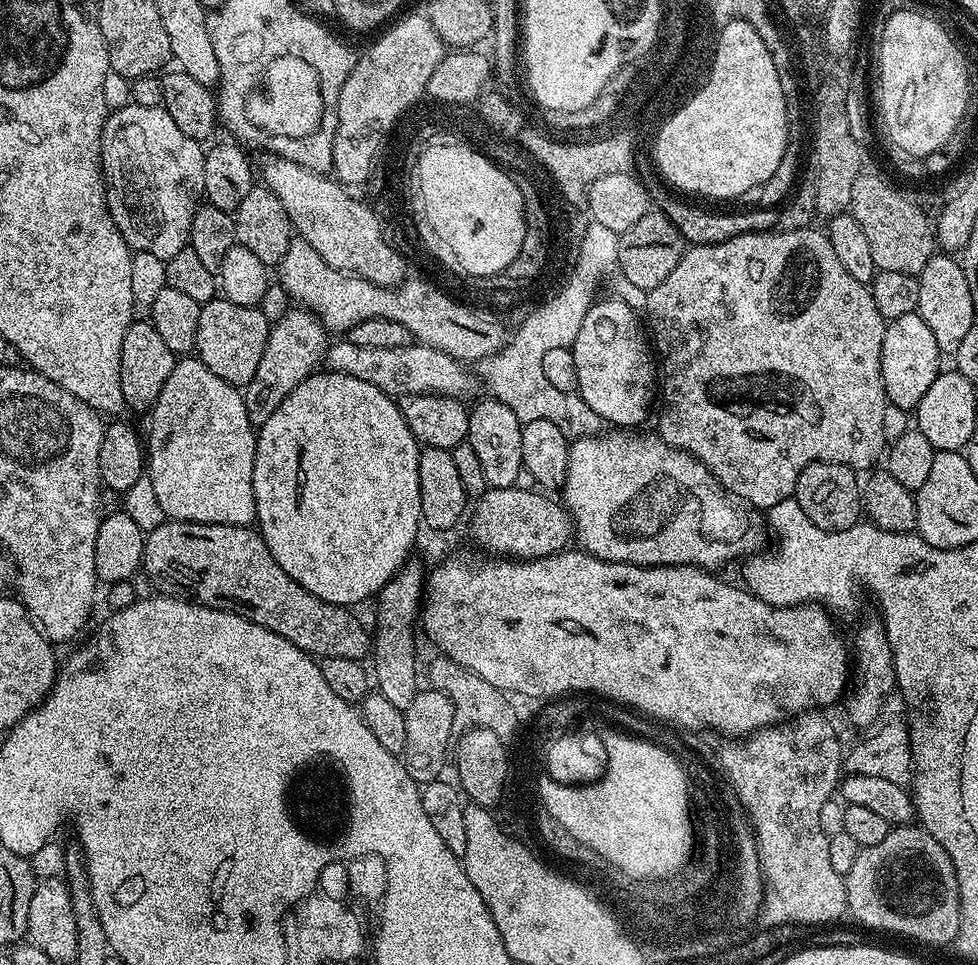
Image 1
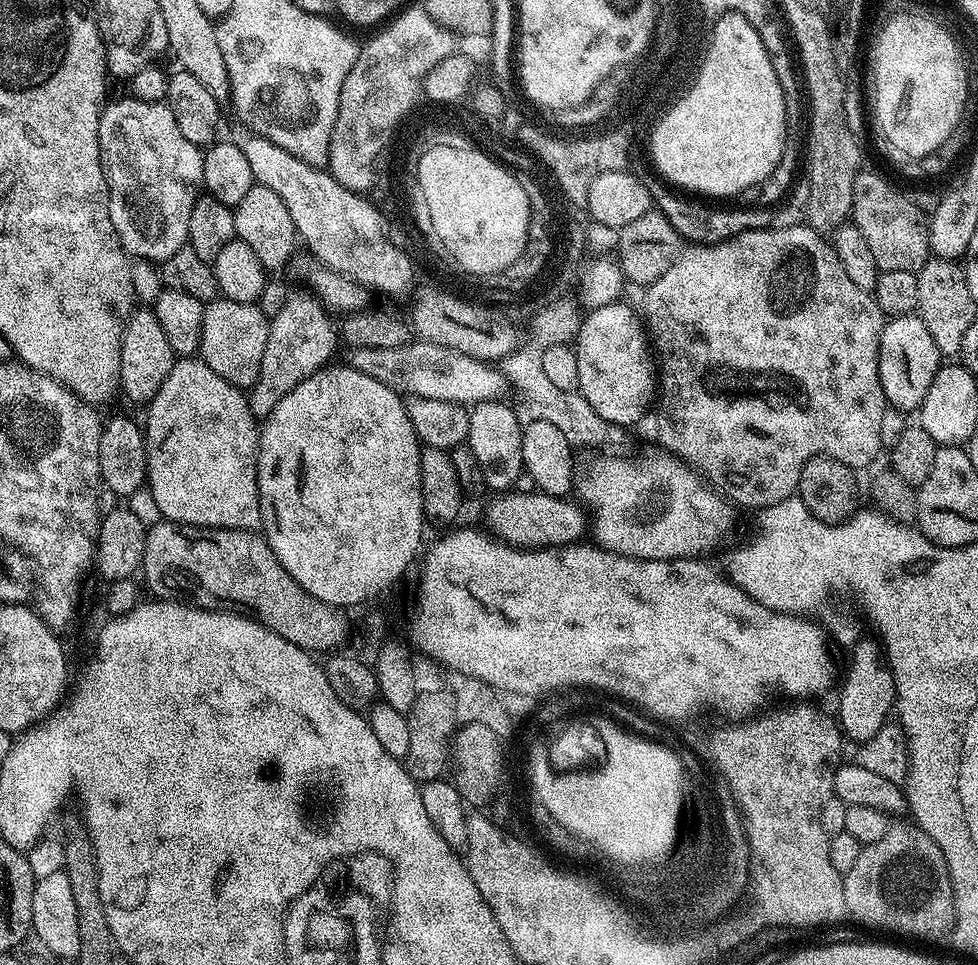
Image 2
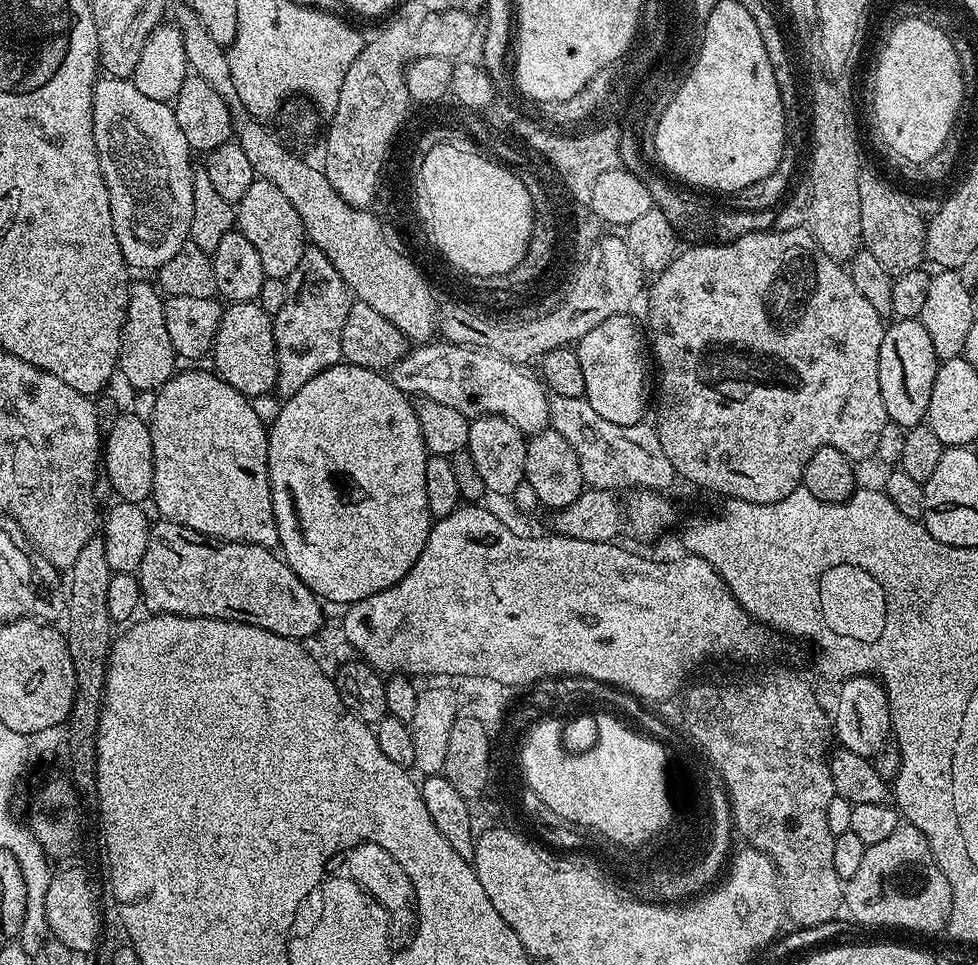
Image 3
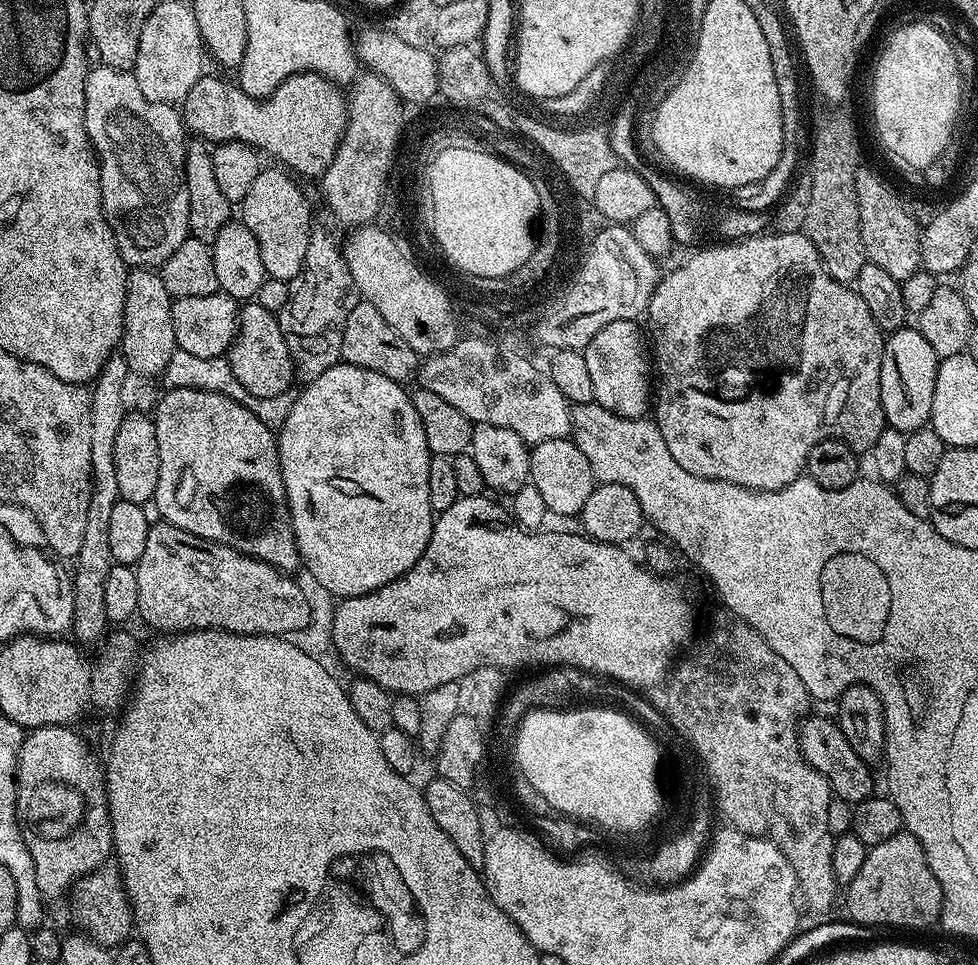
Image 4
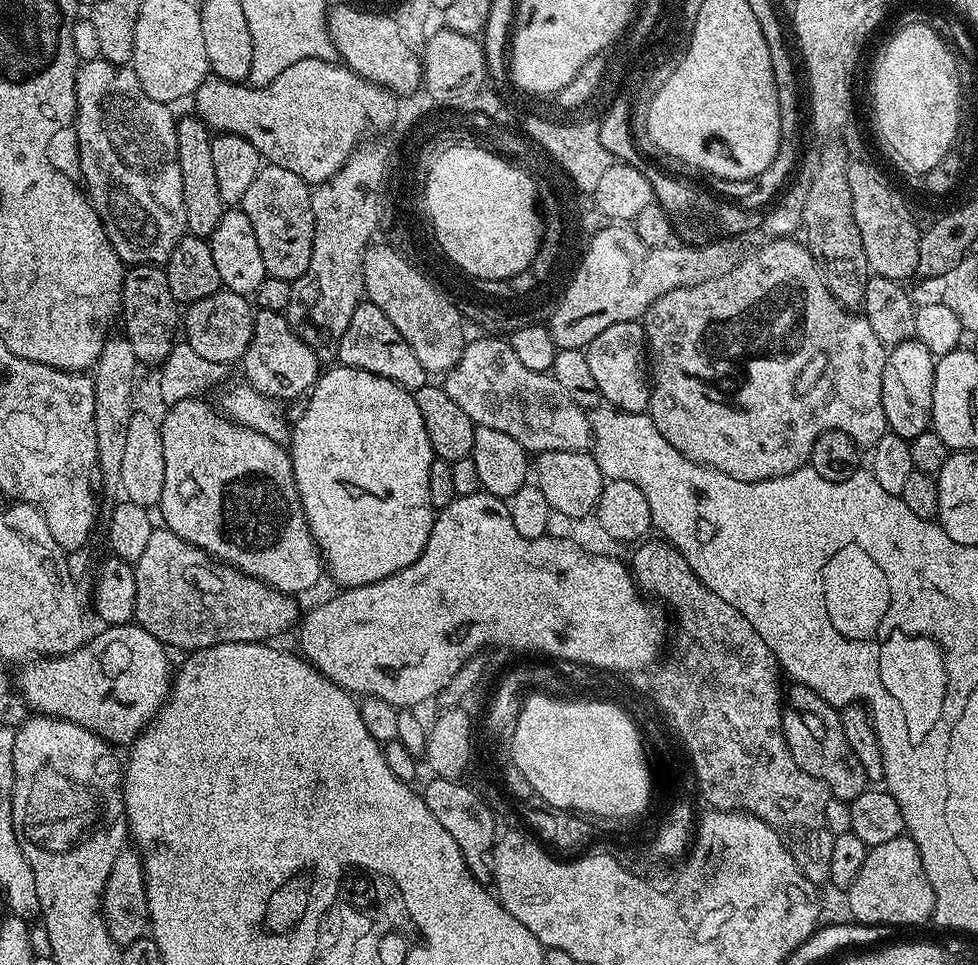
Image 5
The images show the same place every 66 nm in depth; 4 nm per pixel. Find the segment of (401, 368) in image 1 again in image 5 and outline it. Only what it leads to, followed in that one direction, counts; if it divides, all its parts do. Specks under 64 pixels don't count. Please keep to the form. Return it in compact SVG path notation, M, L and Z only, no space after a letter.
M492 341L477 342L475 347L467 348L462 358L454 365L449 372L443 373L442 387L446 394L458 405L477 426L490 426L490 430L502 430L514 438L523 446L529 454L542 452L553 452L554 450L566 450L567 452L585 451L592 443L592 421L585 409L579 408L558 386L558 382L547 371L535 372L528 360L517 358L514 351L503 343Z

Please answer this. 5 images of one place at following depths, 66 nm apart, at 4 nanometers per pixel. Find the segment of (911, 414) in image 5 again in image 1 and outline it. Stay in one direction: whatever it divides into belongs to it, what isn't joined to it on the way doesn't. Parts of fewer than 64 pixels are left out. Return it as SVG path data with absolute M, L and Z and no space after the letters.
M917 311L902 314L902 318L891 321L884 329L882 342L882 382L889 404L915 409L917 402L930 390L930 382L942 371L942 353L934 340L933 331Z

